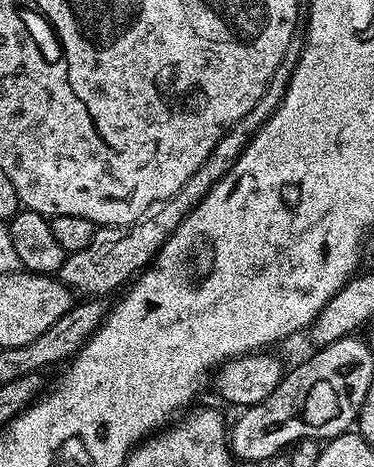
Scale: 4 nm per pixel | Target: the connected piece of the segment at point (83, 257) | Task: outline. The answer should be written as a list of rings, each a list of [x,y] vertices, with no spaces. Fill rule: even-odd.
[[[286,57],[282,60],[279,69],[273,74],[273,80],[269,82],[268,89],[263,93],[263,97],[245,117],[237,122],[233,130],[227,132],[217,142],[215,149],[207,157],[207,161],[203,161],[203,165],[199,165],[199,169],[195,169],[195,173],[187,177],[179,193],[175,193],[164,203],[158,203],[148,214],[127,227],[98,226],[93,232],[93,240],[87,249],[66,254],[59,272],[61,282],[67,284],[70,291],[78,296],[105,297],[108,291],[128,284],[138,272],[150,266],[154,262],[157,250],[165,244],[167,237],[175,233],[175,229],[185,220],[187,213],[194,211],[199,201],[203,201],[203,197],[207,197],[211,188],[229,172],[231,165],[241,156],[241,151],[249,142],[253,132],[260,129],[280,105],[281,98],[285,96],[285,86],[289,83],[293,65],[292,58]]]

